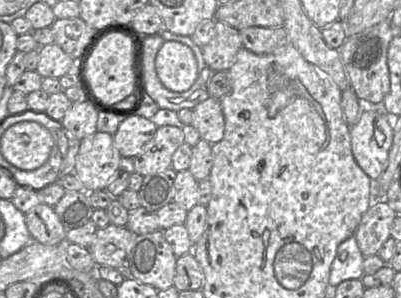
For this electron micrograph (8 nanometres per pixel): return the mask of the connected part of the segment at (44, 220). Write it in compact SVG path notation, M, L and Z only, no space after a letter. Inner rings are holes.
M40 203L24 214L32 241L46 245L66 243L67 229L59 220L52 206Z

